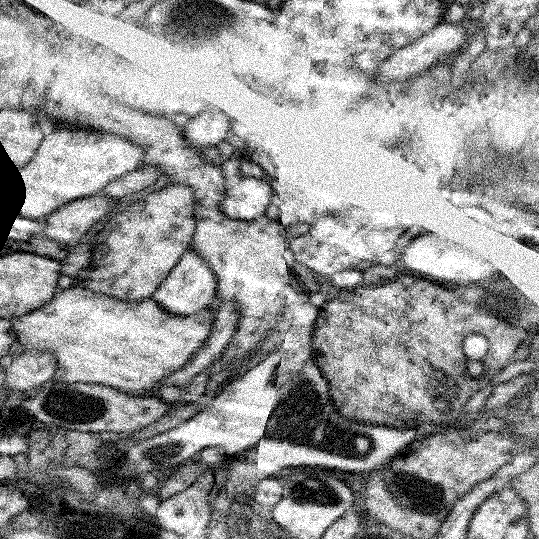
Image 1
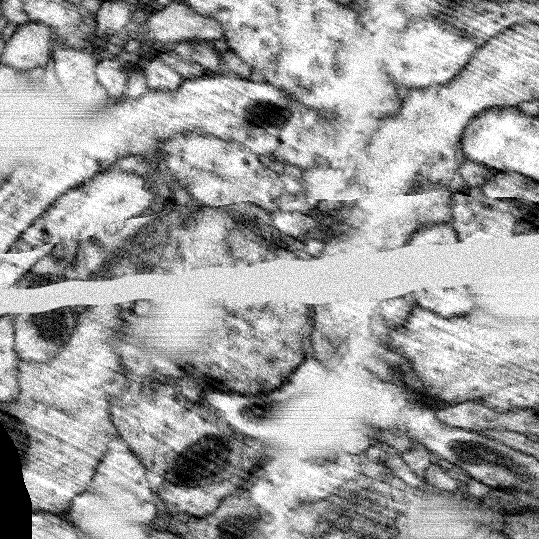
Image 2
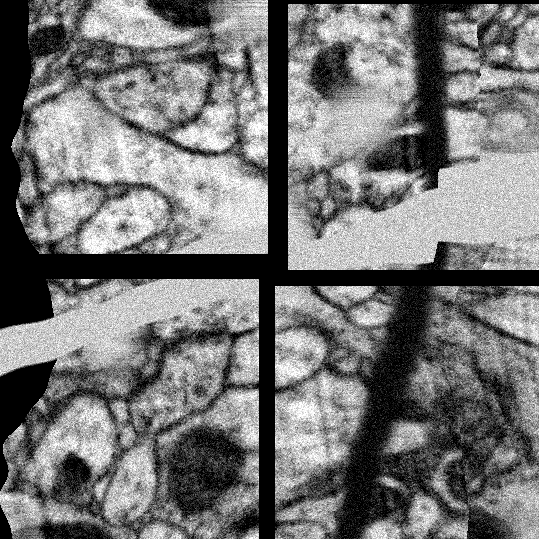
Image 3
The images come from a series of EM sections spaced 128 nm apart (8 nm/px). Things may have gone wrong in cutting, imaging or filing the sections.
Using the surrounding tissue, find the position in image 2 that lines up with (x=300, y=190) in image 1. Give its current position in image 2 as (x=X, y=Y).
(x=276, y=121)

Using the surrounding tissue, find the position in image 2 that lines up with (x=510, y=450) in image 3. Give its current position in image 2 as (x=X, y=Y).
(x=161, y=375)

